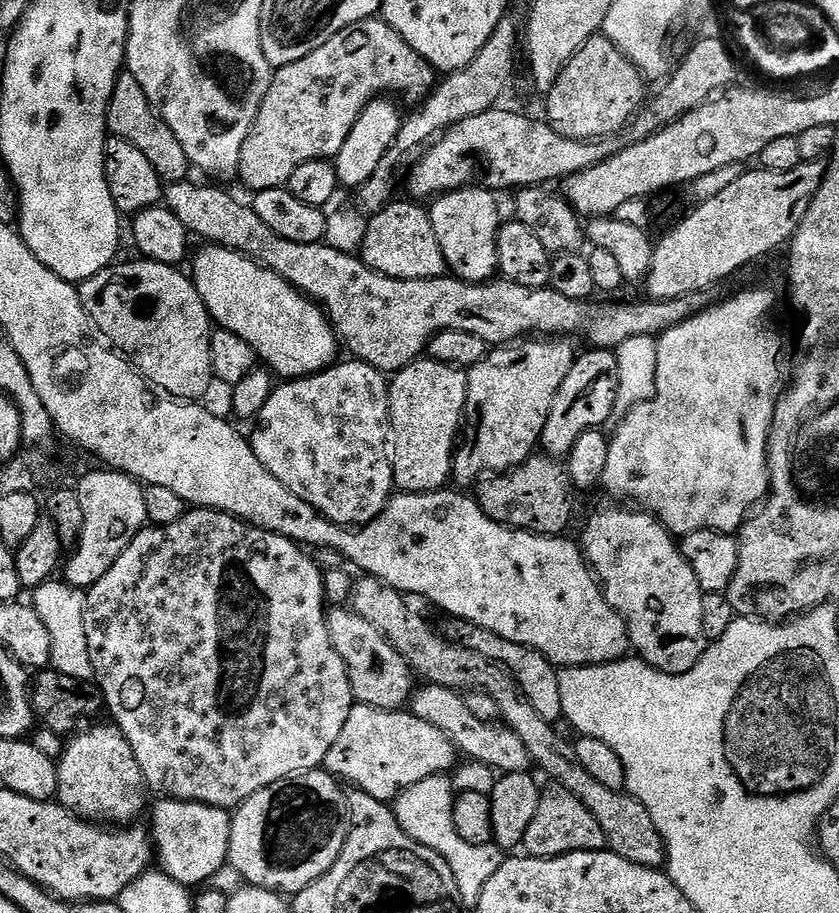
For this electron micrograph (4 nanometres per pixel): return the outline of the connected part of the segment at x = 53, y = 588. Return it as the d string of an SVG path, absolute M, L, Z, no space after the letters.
M53 578L31 593L30 603L35 608L42 622L46 622L46 630L50 630L52 638L51 667L62 674L70 674L70 678L91 681L93 679L90 650L86 638L86 602L85 589L70 586L63 578Z

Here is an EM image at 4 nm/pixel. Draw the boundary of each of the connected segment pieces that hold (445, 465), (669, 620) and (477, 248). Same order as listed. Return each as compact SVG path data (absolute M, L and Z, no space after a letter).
M417 358L413 364L408 364L391 377L388 386L388 405L390 406L390 418L392 419L392 482L400 492L438 492L445 487L447 480L453 479L452 458L454 449L458 444L458 433L462 428L464 419L464 407L468 397L468 373L463 368L458 368L454 364L443 364L431 358Z
M628 506L616 507L620 508L600 508L585 522L584 533L578 536L584 558L604 589L606 602L627 620L628 639L635 655L657 672L686 674L699 662L710 643L702 630L702 602L706 594L698 586L690 562L680 552L679 543L656 517Z
M459 188L457 192L445 192L435 197L428 208L428 217L434 226L434 238L438 238L438 246L444 255L447 271L457 280L465 280L471 284L482 284L491 281L497 275L500 262L498 260L498 234L502 217L500 204L496 201L497 193L486 188Z

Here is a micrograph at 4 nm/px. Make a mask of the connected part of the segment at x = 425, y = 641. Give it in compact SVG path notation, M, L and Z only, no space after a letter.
M364 576L355 581L351 607L370 626L380 629L380 633L387 638L408 660L413 673L421 676L421 681L437 684L443 688L453 688L455 692L467 694L469 692L485 692L498 706L503 723L522 738L522 742L528 751L529 761L536 764L549 777L549 781L566 786L574 798L578 798L598 818L598 826L608 839L608 848L617 852L622 858L634 862L643 868L663 869L666 864L664 840L660 832L654 826L646 806L629 796L627 791L615 792L610 786L602 786L591 774L586 774L584 767L578 762L576 749L571 743L567 744L553 725L530 706L530 702L524 697L524 691L517 686L508 671L499 668L494 662L482 658L474 650L466 650L460 644L453 644L447 635L435 632L428 625L424 616L419 616L406 599L405 593L394 590L389 584L383 584L381 580L375 580L373 576Z

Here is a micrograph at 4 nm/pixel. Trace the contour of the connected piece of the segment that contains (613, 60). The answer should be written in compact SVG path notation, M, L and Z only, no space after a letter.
M603 34L590 37L586 46L570 58L568 65L558 74L558 82L546 93L548 100L548 116L546 123L558 134L575 140L602 140L615 137L615 132L623 133L628 125L632 123L633 116L645 107L644 100L645 77L641 76L639 70L632 65L632 60L614 42Z

